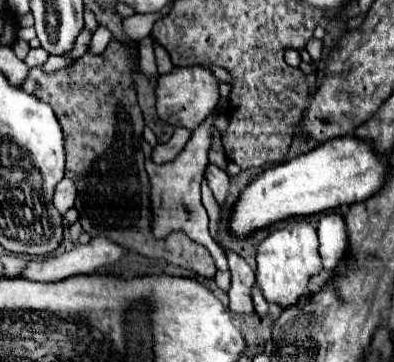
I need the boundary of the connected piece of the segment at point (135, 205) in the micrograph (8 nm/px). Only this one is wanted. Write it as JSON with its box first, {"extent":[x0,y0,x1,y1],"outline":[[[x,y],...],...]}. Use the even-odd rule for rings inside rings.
{"extent":[23,40,217,278],"outline":[[[111,40],[103,54],[85,52],[71,68],[63,68],[53,74],[45,74],[43,68],[31,68],[23,90],[39,96],[41,102],[47,102],[63,128],[67,150],[65,176],[77,186],[75,208],[79,210],[83,230],[91,234],[91,238],[105,236],[147,258],[163,258],[169,260],[169,264],[181,266],[199,276],[215,278],[217,266],[205,246],[191,242],[183,232],[173,232],[157,242],[151,232],[153,212],[149,200],[149,178],[141,150],[145,122],[133,82],[133,70],[139,60],[133,58],[137,58],[137,54],[133,54],[131,44]],[[89,94],[95,98],[95,104],[85,108]]]}

